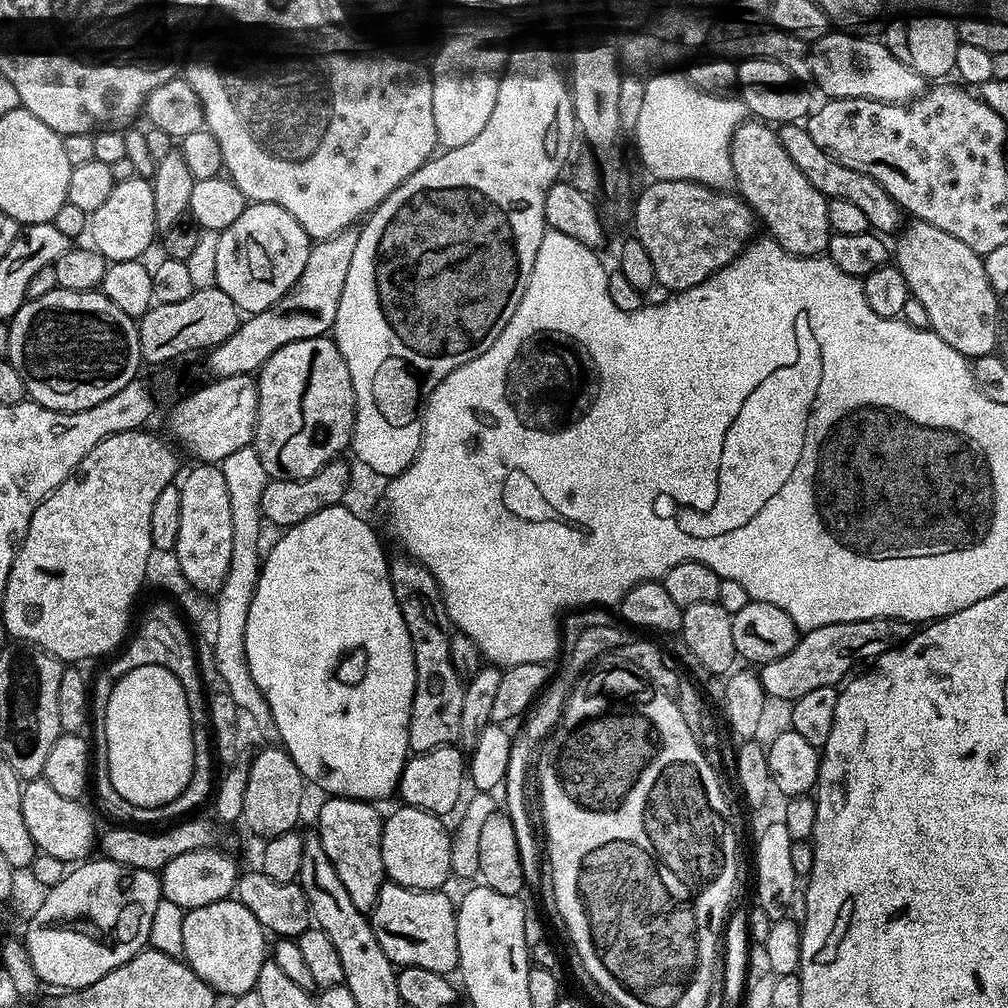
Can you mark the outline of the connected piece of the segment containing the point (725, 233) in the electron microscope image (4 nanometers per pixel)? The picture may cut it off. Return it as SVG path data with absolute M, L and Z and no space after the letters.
M653 179L635 197L636 213L632 220L636 223L635 239L646 246L650 262L654 262L656 284L669 288L669 293L685 292L688 288L706 282L718 270L726 267L735 256L753 239L752 231L758 228L758 221L747 202L739 195L731 194L719 188L708 188L698 180L657 180Z

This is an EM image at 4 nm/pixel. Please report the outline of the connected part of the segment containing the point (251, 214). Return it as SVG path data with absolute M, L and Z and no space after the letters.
M249 203L238 222L226 226L218 238L215 287L222 289L244 310L270 308L294 286L306 266L310 241L306 230L282 206Z

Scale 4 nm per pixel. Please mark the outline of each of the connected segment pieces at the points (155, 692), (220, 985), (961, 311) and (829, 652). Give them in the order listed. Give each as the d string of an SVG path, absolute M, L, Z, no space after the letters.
M143 664L117 680L106 702L108 777L114 790L134 806L157 808L174 802L192 777L194 746L190 706L182 682L168 668Z
M235 898L210 902L210 906L190 908L184 913L182 922L183 959L188 967L194 970L194 974L198 974L198 978L202 978L211 986L213 992L217 994L225 992L228 998L235 998L255 989L258 982L258 970L262 970L266 962L264 939L266 939L266 933L258 922L258 918L254 918L254 914L250 914L250 910L246 910L246 906Z
M913 219L903 225L902 231L895 237L894 263L896 269L906 278L911 299L922 302L926 306L926 315L930 322L928 328L942 338L954 350L958 350L969 358L990 356L996 348L996 315L1000 312L998 293L990 286L986 278L983 259L966 246L966 242L958 242L954 234L946 234L946 230L938 230L938 226L930 226L930 222Z
M866 618L858 622L838 622L830 626L818 626L814 630L804 632L790 650L790 654L782 654L782 658L774 658L759 669L760 681L764 687L765 697L791 702L802 698L802 694L810 694L810 690L818 690L818 686L836 686L839 680L851 670L855 664L863 660L875 661L877 656L886 654L904 643L914 631L907 620L898 618Z

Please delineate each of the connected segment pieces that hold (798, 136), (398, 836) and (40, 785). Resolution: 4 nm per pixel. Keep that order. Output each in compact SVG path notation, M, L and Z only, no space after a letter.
M803 123L782 124L779 125L778 131L782 146L786 146L786 154L790 154L790 158L794 158L794 166L798 166L798 170L802 170L802 174L806 174L806 179L809 180L810 186L814 186L814 190L818 190L829 200L846 198L846 202L856 203L865 212L869 225L877 233L889 234L888 232L892 232L891 234L896 234L901 231L906 220L904 209L894 202L894 198L890 198L890 194L886 194L886 190L882 190L882 186L878 182L874 182L874 178L870 178L850 166L842 166L842 162L838 162L833 156L826 154L822 150L822 146L818 146L818 142L814 142L814 138L810 138L808 129Z
M400 806L397 812L387 813L382 830L382 862L385 877L393 884L400 884L403 888L415 888L417 892L430 892L445 887L444 883L452 876L452 838L449 829L444 829L445 821L421 808Z
M42 778L29 779L23 785L22 819L26 822L26 830L30 830L30 838L34 838L41 853L65 862L83 862L93 855L98 828L96 832L91 814L82 805L80 800L62 798L62 794L54 791L50 782Z

